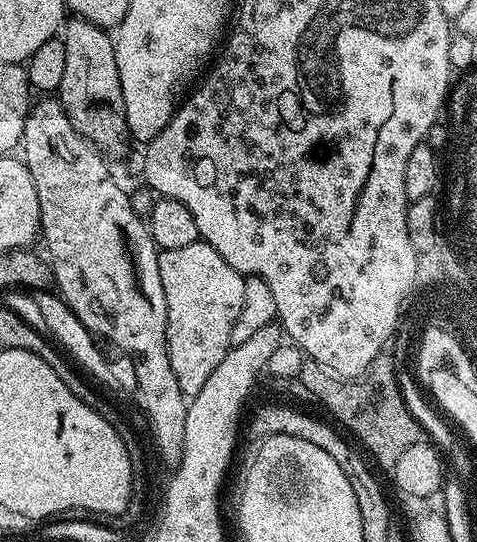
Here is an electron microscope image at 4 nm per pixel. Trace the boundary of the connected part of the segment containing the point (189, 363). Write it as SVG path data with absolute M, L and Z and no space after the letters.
M202 240L185 244L185 248L160 250L159 271L167 305L169 364L173 364L173 376L177 376L181 392L194 396L205 388L206 380L232 348L233 324L237 324L237 316L241 316L241 304L245 301L244 275L239 274L229 264L225 264L225 260L221 260L221 255L208 242Z

